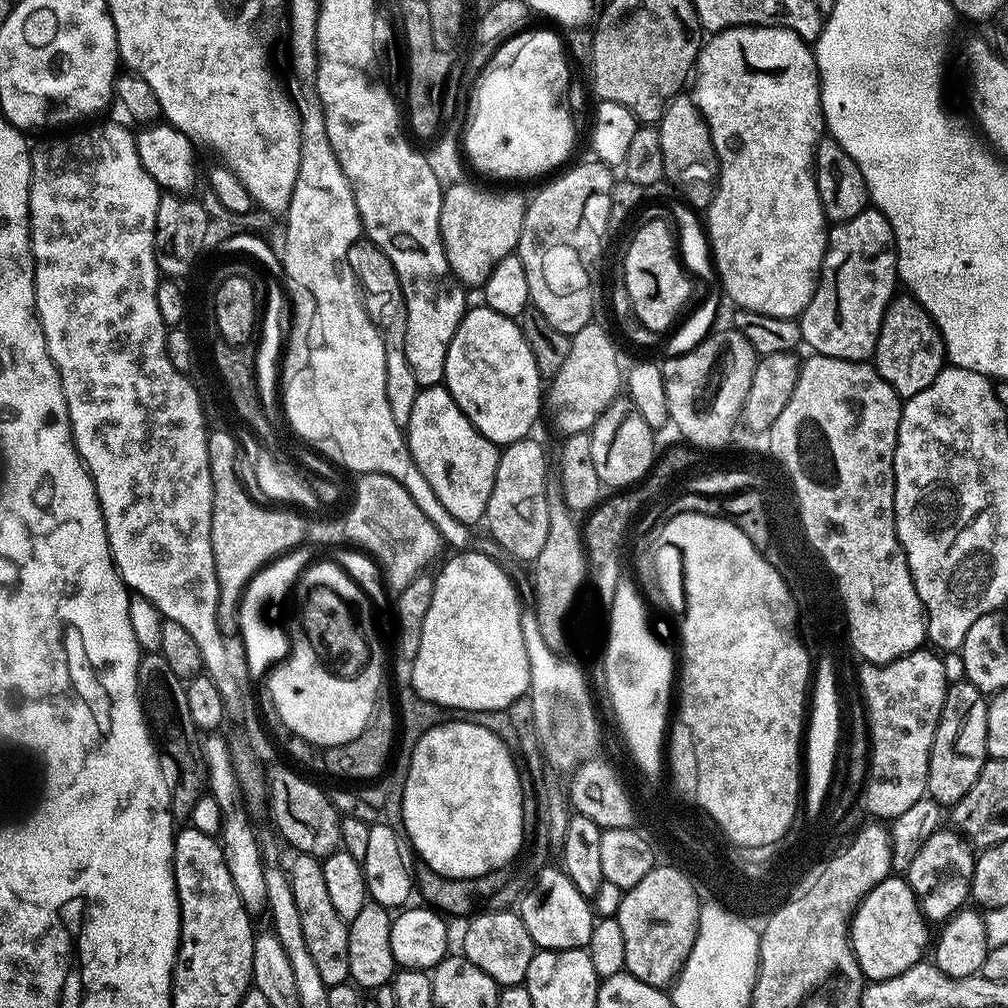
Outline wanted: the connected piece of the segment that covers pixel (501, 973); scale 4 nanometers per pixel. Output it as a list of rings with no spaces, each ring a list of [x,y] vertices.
[[[480,910],[469,919],[469,930],[466,932],[462,955],[478,970],[490,974],[494,982],[501,986],[523,984],[526,970],[530,970],[530,962],[537,952],[536,944],[530,938],[530,930],[522,922],[519,911],[484,912]]]

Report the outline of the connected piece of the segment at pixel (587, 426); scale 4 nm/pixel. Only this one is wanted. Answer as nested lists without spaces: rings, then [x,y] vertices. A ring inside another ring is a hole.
[[[599,322],[582,326],[571,338],[570,354],[562,362],[562,370],[551,377],[552,392],[556,395],[556,420],[561,433],[573,436],[579,432],[591,433],[594,422],[622,392],[622,368],[616,361],[616,344]]]

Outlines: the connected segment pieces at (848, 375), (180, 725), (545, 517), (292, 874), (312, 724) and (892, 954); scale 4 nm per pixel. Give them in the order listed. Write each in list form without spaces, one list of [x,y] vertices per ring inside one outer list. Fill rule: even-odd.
[[[815,354],[809,355],[809,360],[806,359],[800,365],[800,373],[798,374],[798,384],[794,386],[794,394],[790,394],[790,402],[786,402],[783,408],[784,415],[777,421],[775,431],[772,433],[772,447],[775,457],[779,457],[784,461],[784,464],[791,469],[792,476],[795,477],[796,484],[799,489],[799,500],[803,508],[808,508],[808,500],[804,502],[802,498],[808,498],[804,492],[810,492],[810,498],[814,498],[814,516],[804,516],[804,524],[808,524],[808,535],[811,537],[812,543],[816,544],[816,548],[820,552],[824,552],[824,556],[828,556],[828,564],[832,564],[832,572],[836,576],[840,576],[840,588],[844,588],[844,600],[848,600],[848,616],[852,616],[852,639],[856,639],[857,645],[852,647],[853,652],[859,659],[865,660],[866,663],[874,664],[889,664],[894,662],[898,657],[905,656],[911,652],[917,651],[921,647],[920,643],[925,643],[928,634],[928,622],[924,614],[924,607],[918,598],[918,590],[914,586],[914,578],[910,574],[910,566],[906,562],[906,554],[902,550],[902,546],[898,542],[898,534],[896,533],[896,519],[894,518],[894,486],[896,479],[894,478],[894,450],[898,442],[898,426],[900,425],[900,409],[902,407],[902,398],[894,390],[894,386],[890,386],[890,382],[886,382],[886,378],[882,378],[882,374],[878,374],[878,370],[871,363],[863,360],[843,360],[842,358],[830,358],[829,356],[817,356]]]
[[[159,654],[145,655],[138,666],[136,677],[140,687],[140,702],[144,705],[149,729],[159,747],[172,755],[172,760],[180,771],[180,777],[174,780],[172,788],[173,817],[177,821],[187,821],[198,803],[198,798],[202,798],[208,792],[208,771],[201,737],[198,735],[198,729],[194,727],[194,718],[190,718],[185,681],[180,680],[178,674],[170,670],[170,666],[166,666],[166,658]]]
[[[532,439],[519,440],[501,451],[498,474],[494,474],[494,490],[490,490],[490,502],[484,515],[488,532],[496,539],[497,546],[506,555],[527,562],[535,561],[542,553],[542,546],[550,533],[548,456],[543,446]]]
[[[293,855],[292,865],[287,865],[288,881],[294,894],[294,906],[298,906],[298,918],[302,918],[302,934],[322,974],[322,982],[329,986],[345,983],[350,977],[350,942],[348,941],[348,921],[338,918],[338,910],[330,903],[326,891],[326,878],[322,878],[322,863],[315,856]]]
[[[312,562],[295,583],[296,613],[292,616],[288,655],[266,676],[270,706],[278,710],[284,728],[317,749],[336,748],[348,744],[372,720],[380,683],[384,680],[384,648],[372,621],[373,605],[368,596],[346,573],[333,562]]]
[[[899,875],[888,876],[878,886],[871,888],[862,898],[862,902],[852,915],[852,949],[865,981],[875,982],[894,978],[894,974],[902,974],[910,966],[921,963],[925,959],[924,947],[929,947],[929,925],[920,910],[914,890],[907,879]]]

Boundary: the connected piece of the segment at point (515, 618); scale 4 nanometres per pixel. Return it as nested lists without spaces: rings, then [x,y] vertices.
[[[460,550],[440,568],[440,573],[435,573],[432,585],[434,594],[430,594],[430,610],[426,610],[426,618],[422,622],[422,642],[418,642],[418,658],[414,658],[413,674],[410,677],[412,689],[422,698],[434,702],[438,706],[456,708],[461,714],[476,714],[472,712],[500,712],[503,713],[518,697],[525,695],[531,686],[529,659],[526,658],[526,645],[522,638],[522,629],[519,622],[522,613],[520,596],[516,593],[516,584],[508,577],[508,572],[500,564],[495,564],[484,552],[477,550]]]

